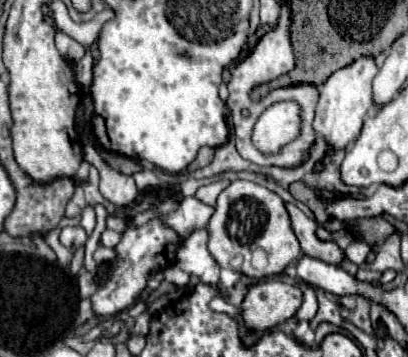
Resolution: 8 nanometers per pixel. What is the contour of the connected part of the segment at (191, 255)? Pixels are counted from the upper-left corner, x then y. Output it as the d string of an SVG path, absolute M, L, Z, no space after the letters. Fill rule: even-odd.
M197 230L179 244L177 266L203 284L219 284L219 266L207 250L207 230Z

